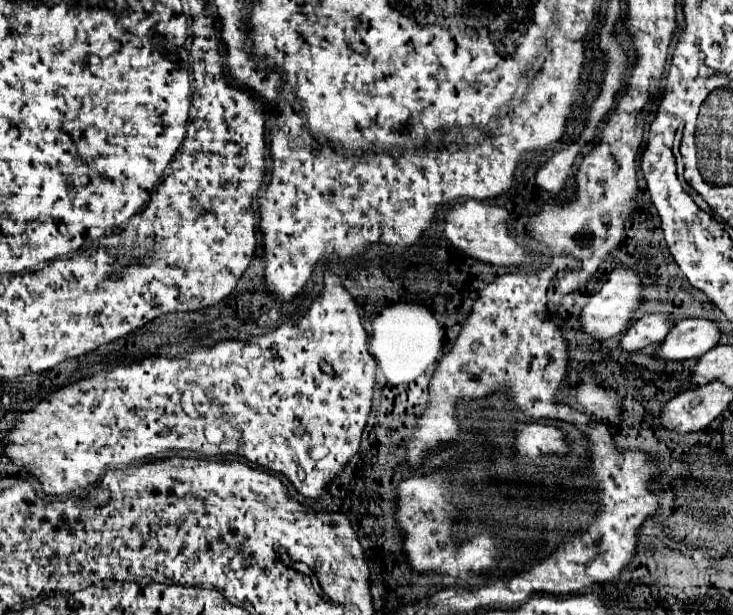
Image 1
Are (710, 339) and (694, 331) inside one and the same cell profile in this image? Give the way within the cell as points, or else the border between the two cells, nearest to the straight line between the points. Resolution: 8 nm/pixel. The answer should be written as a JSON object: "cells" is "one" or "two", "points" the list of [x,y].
{"cells":"one","points":[[702,337]]}

